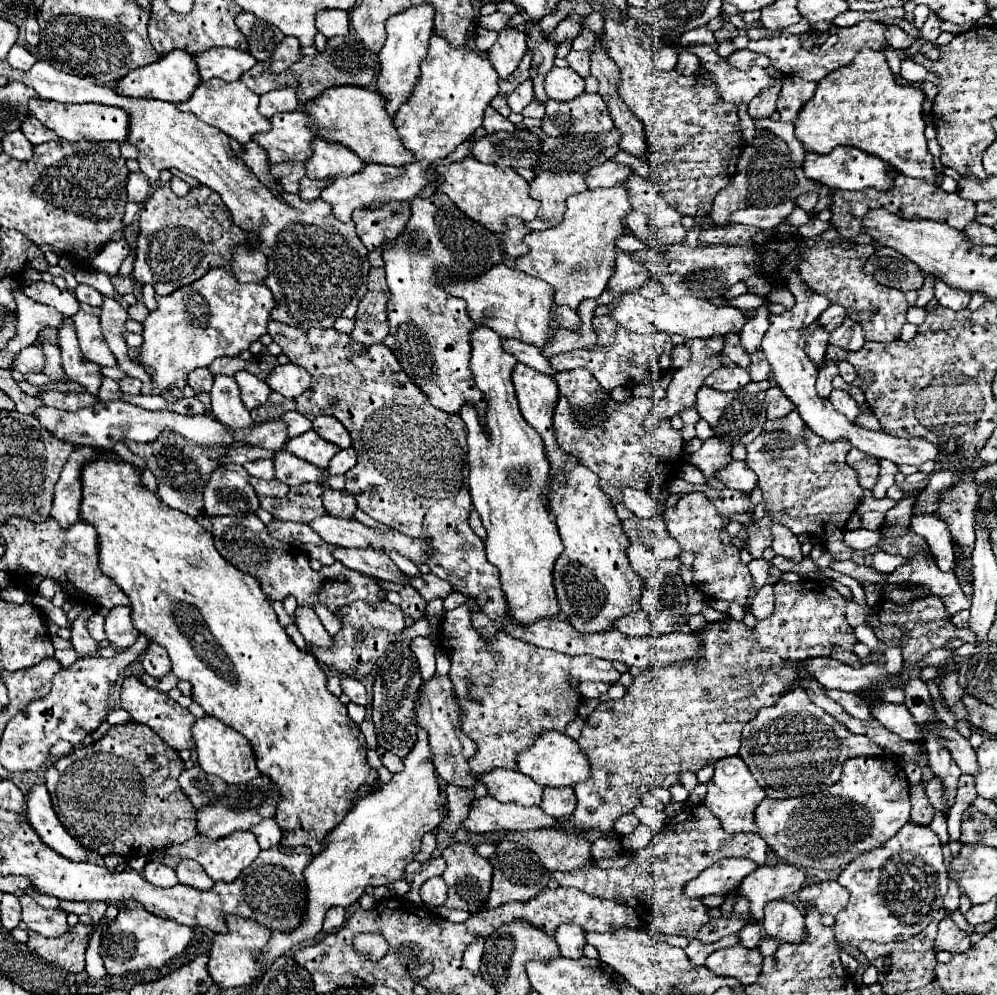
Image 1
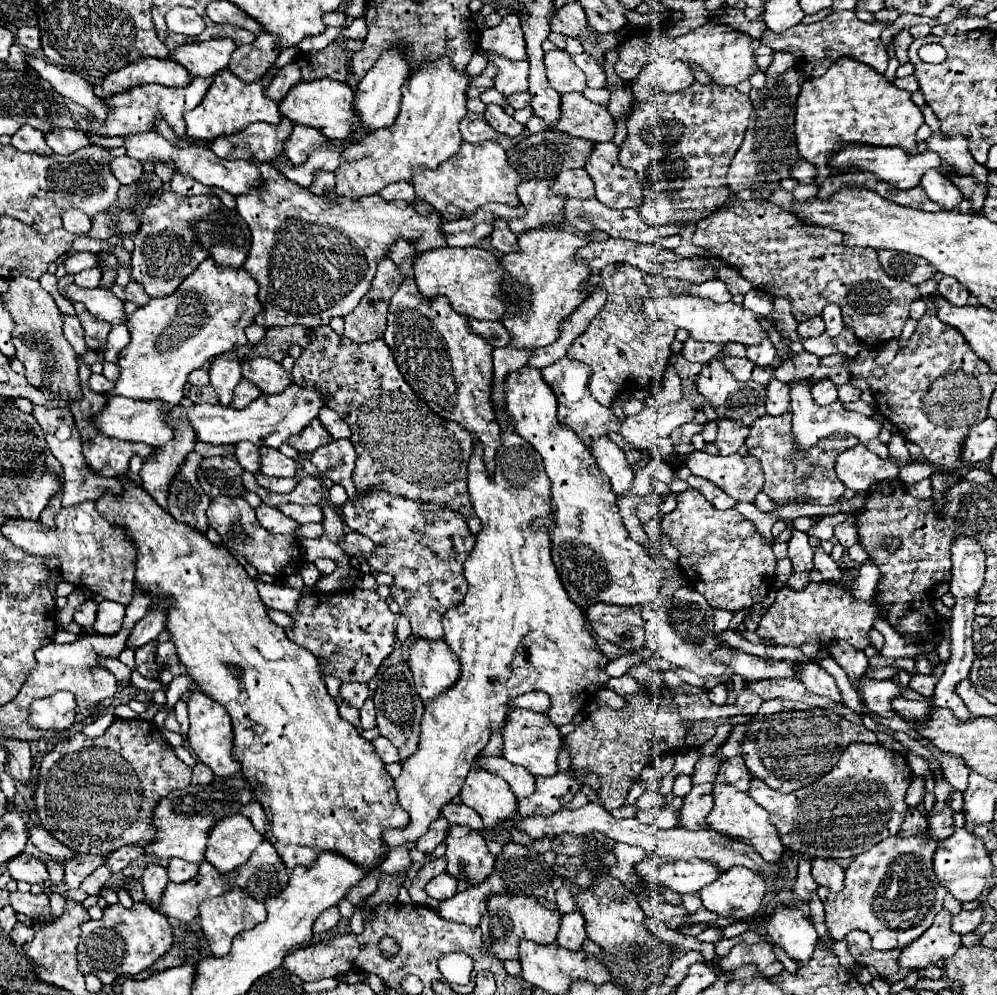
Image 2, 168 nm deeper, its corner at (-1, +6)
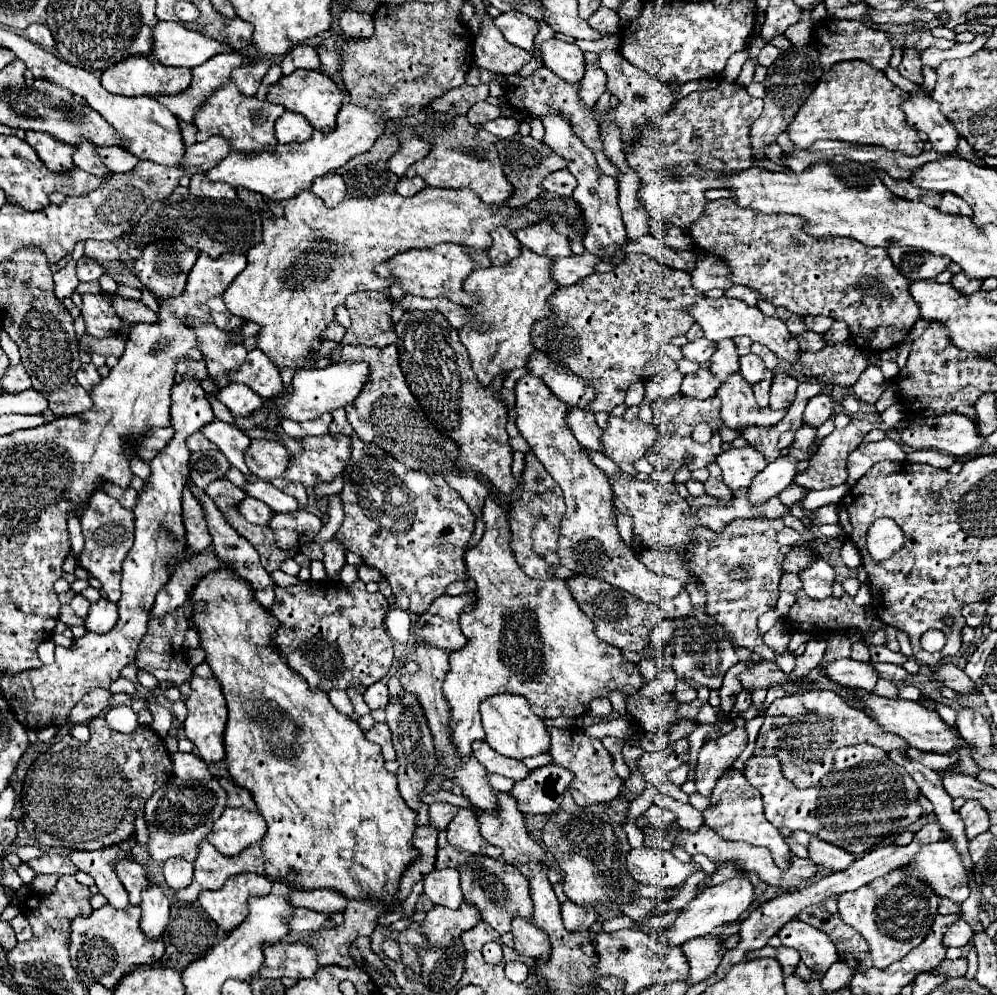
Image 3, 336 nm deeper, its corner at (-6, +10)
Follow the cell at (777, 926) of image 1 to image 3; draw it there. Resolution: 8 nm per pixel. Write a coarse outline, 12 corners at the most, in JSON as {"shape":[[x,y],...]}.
{"shape":[[792,919],[782,945],[800,953],[818,977],[840,957],[834,943],[812,925]]}

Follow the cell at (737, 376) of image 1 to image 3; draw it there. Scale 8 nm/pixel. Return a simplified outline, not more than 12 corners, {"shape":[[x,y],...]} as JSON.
{"shape":[[748,353],[740,357],[740,373],[750,385],[764,379],[764,361]]}

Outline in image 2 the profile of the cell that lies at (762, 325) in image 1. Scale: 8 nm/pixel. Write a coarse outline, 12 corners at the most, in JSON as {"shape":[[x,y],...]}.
{"shape":[[769,337],[747,347],[747,359],[771,365],[777,351]]}

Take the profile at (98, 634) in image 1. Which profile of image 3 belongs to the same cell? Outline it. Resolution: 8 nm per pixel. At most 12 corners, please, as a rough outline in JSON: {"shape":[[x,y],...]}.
{"shape":[[80,593],[70,601],[76,615],[88,615],[88,603]]}

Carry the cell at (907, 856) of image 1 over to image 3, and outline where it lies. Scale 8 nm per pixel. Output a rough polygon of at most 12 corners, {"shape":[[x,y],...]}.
{"shape":[[908,867],[838,897],[876,969],[928,935],[940,897]]}

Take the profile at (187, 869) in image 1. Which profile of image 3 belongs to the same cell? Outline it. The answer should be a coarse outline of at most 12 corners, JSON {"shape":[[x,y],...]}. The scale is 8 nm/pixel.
{"shape":[[184,859],[164,863],[166,885],[176,891],[192,883],[194,867]]}

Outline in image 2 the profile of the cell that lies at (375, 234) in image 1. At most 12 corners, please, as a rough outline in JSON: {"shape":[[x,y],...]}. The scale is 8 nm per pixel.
{"shape":[[403,181],[387,185],[379,195],[387,201],[415,201],[415,189]]}

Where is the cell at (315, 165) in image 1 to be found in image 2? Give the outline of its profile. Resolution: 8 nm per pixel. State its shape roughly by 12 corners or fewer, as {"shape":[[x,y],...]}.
{"shape":[[295,125],[285,155],[303,165],[313,147],[331,149],[313,127]]}

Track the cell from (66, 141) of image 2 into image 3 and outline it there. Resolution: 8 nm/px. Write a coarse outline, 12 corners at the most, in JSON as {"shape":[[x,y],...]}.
{"shape":[[78,143],[76,167],[94,177],[110,173],[96,159],[92,143]]}

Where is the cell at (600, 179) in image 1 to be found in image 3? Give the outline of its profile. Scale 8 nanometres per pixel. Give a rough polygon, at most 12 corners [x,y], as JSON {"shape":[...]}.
{"shape":[[568,169],[554,171],[542,181],[542,189],[572,195],[576,177]]}

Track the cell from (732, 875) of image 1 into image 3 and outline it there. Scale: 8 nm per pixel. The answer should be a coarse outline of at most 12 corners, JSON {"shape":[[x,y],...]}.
{"shape":[[658,847],[632,849],[628,873],[644,885],[680,887],[698,869]]}

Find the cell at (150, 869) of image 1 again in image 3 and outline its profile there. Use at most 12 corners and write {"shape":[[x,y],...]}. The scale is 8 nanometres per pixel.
{"shape":[[152,883],[142,893],[140,929],[148,939],[162,939],[170,901]]}

